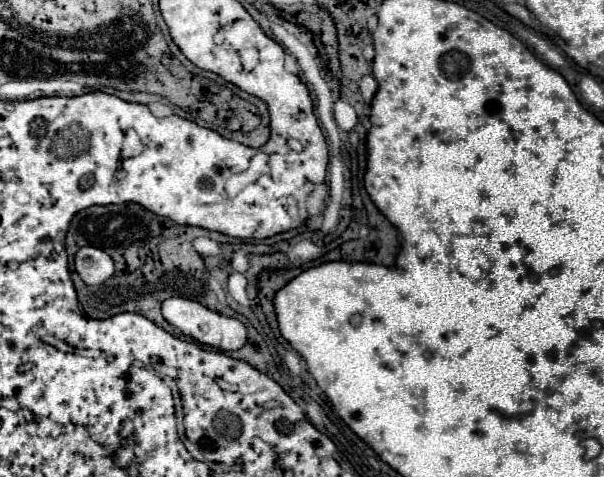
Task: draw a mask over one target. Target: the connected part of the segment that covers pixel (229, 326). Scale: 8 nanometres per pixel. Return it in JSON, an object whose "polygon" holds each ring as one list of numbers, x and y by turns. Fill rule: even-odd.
{"polygon":[[170,297,170,299,166,299,162,303,162,315,164,315,164,319,170,325,178,327,184,335,192,337,194,341,198,341,202,345,220,349,220,351,236,351,236,349,242,349,244,343,248,341,246,327,238,319,224,317,224,315,216,313,216,311,210,311,204,305,200,305,198,301,190,301,190,299,182,299,182,297]]}

